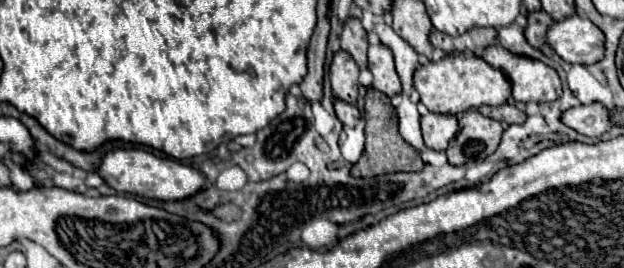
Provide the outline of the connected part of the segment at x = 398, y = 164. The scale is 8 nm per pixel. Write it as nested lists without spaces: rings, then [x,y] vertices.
[[[368,88],[366,94],[366,148],[358,164],[352,166],[352,176],[382,176],[390,172],[420,172],[424,168],[422,158],[418,152],[404,142],[404,138],[398,132],[398,116],[394,106],[390,104],[390,98],[376,88]]]

